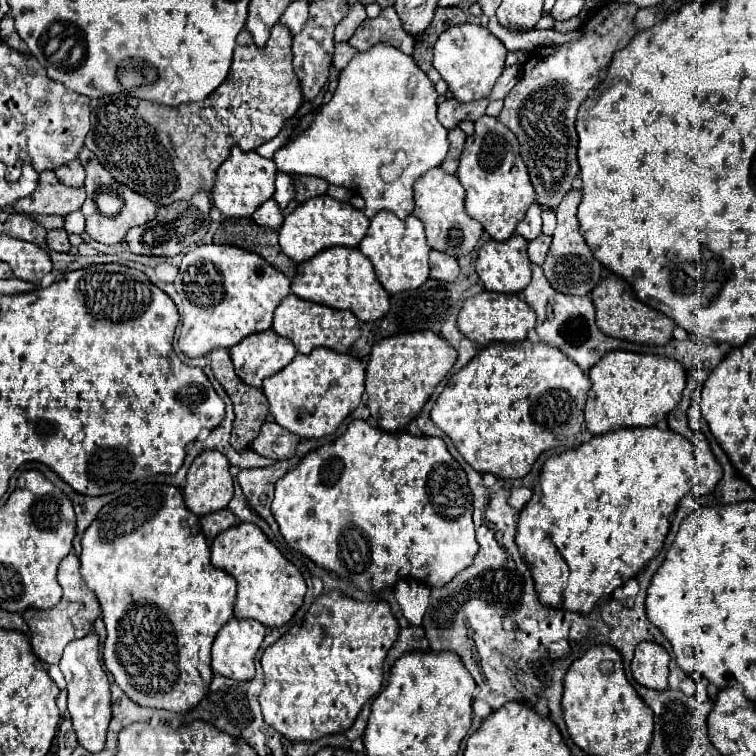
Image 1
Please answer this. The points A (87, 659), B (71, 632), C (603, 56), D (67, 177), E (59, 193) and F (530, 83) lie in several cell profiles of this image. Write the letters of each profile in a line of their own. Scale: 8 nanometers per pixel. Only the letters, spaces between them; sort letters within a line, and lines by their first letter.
A
B
C F
D
E

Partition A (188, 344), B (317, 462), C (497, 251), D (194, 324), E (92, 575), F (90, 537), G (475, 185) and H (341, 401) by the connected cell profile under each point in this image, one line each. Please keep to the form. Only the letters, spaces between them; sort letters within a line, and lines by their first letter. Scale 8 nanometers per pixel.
A D
B
C
E F
G
H

